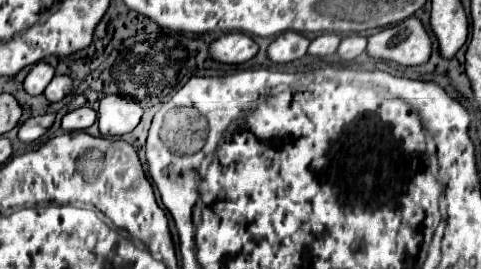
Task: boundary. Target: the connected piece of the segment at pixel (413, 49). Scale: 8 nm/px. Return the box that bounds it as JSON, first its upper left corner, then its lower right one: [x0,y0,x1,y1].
[367,16,433,66]

